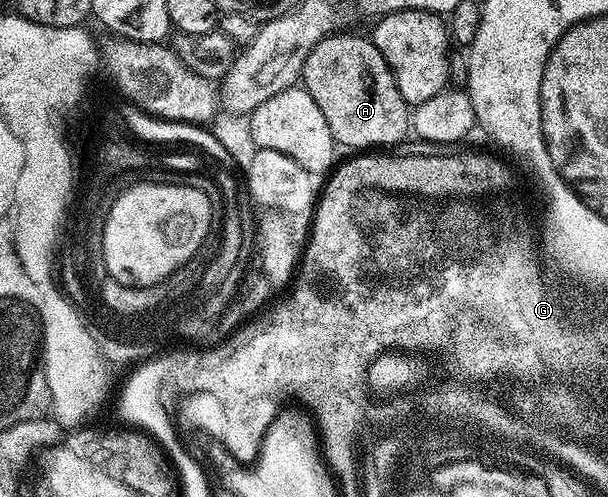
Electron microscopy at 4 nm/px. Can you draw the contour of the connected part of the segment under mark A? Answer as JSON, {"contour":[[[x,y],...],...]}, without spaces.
{"contour":[[[334,33],[319,41],[311,53],[307,54],[306,64],[303,65],[300,82],[303,84],[305,91],[311,93],[311,97],[315,97],[315,105],[319,105],[323,117],[327,120],[327,129],[331,129],[333,134],[333,142],[345,147],[357,147],[353,149],[365,149],[361,147],[389,147],[392,143],[397,143],[406,134],[411,131],[411,107],[405,103],[403,95],[399,93],[399,85],[395,85],[395,77],[391,73],[391,69],[387,65],[387,61],[383,61],[383,53],[379,53],[379,49],[375,49],[372,38],[361,35],[343,35],[344,33]]]}

